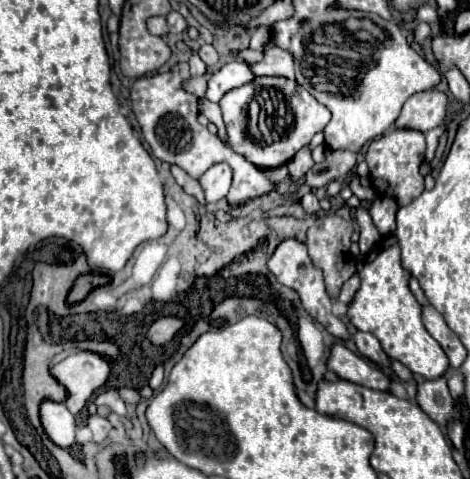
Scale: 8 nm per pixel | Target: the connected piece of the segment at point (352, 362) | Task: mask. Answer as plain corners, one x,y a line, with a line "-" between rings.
337,342
331,348
327,368
335,372
339,378
367,386
371,390
383,390
383,392
389,390
389,378
377,366
373,366
371,362
365,362
361,356
345,348
341,342

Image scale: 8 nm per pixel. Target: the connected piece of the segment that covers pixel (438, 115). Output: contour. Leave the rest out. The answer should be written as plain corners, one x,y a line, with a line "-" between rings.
439,90
417,92
405,102
395,126
417,128
421,132
427,132
443,124
447,106
449,106
449,98
445,92
439,92

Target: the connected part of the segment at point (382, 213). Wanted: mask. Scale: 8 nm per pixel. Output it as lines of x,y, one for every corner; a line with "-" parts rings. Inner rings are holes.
383,196
383,198
377,198
371,206
371,218
375,222
375,226
379,228
379,232
383,236
387,234
393,234
395,232
395,214
397,214
397,202
395,198
389,198
389,196

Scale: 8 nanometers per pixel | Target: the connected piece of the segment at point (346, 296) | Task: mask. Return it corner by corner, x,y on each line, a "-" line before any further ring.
353,276
349,282
345,282
339,300
341,300
345,306
349,306
349,304
353,302
353,296
355,296
357,290
359,290
359,276

